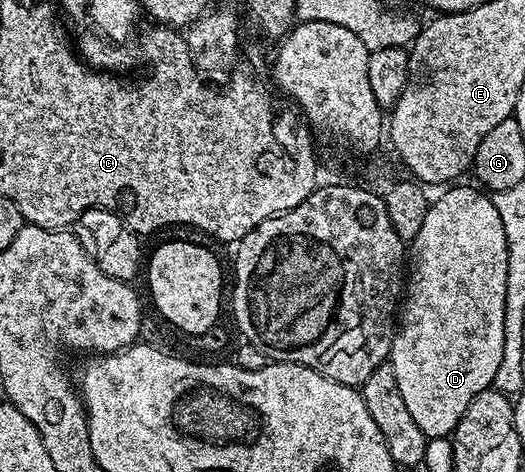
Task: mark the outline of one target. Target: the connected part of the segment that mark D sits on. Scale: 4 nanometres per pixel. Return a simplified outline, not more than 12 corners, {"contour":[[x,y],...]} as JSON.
{"contour":[[431,200],[388,358],[428,439],[504,355],[493,200]]}

